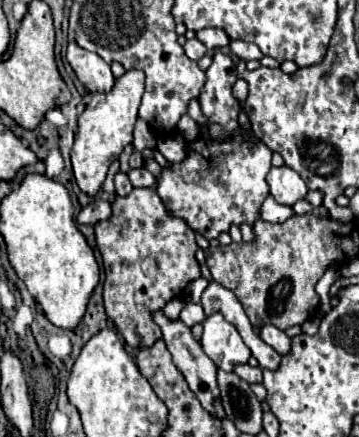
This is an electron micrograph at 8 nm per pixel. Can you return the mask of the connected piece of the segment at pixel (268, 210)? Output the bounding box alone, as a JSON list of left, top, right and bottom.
[262,196,294,222]

